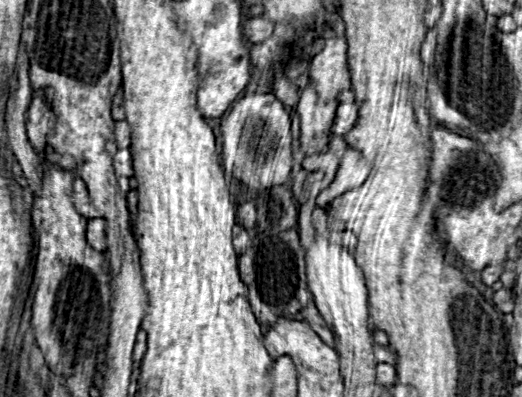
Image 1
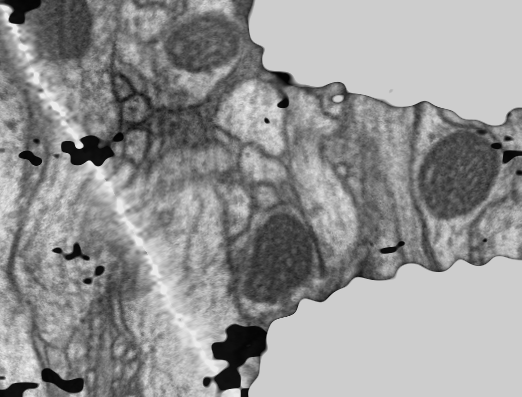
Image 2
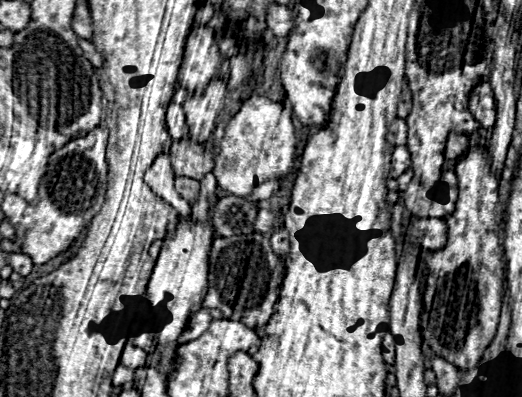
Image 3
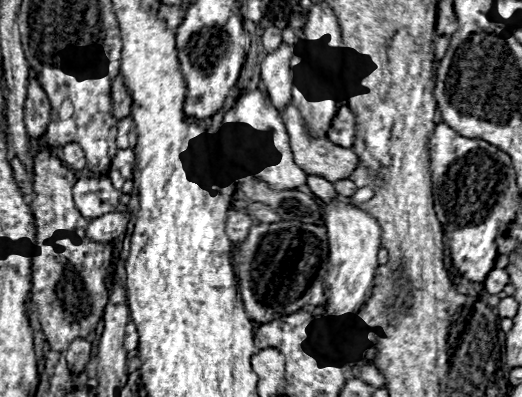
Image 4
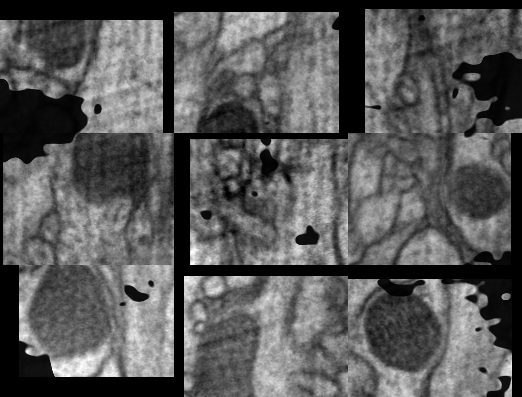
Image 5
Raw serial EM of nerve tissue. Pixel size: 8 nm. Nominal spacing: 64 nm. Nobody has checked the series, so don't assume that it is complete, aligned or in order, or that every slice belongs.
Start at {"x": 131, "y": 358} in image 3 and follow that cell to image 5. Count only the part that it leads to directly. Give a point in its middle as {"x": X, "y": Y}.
{"x": 305, "y": 382}

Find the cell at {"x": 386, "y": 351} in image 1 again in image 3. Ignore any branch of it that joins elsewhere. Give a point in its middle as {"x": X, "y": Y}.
{"x": 143, "y": 341}

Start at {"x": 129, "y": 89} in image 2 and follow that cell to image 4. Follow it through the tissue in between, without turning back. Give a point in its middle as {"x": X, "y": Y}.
{"x": 121, "y": 101}

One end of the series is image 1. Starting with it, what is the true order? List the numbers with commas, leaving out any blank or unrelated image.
1, 3, 4, 5, 2

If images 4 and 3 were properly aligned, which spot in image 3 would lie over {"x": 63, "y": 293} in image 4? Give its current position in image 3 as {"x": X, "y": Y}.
{"x": 467, "y": 302}

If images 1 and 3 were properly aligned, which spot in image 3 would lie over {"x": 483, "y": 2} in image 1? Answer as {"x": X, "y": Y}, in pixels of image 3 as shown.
{"x": 28, "y": 20}

